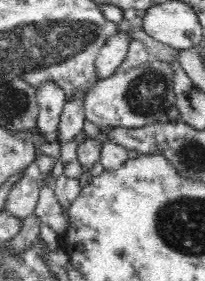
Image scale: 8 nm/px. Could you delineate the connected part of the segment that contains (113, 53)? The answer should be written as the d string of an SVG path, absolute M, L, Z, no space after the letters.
M114 36L107 40L104 46L94 59L94 73L97 80L107 79L114 75L114 72L121 70L121 63L127 54L128 36L123 38Z

